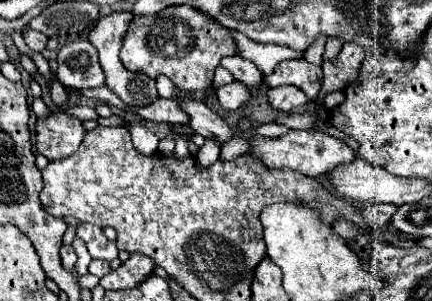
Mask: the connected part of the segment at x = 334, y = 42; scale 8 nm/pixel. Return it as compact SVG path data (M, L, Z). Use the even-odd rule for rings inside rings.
M329 39L327 43L325 43L325 53L323 53L323 59L325 61L333 61L337 55L339 55L339 51L341 51L341 39Z

